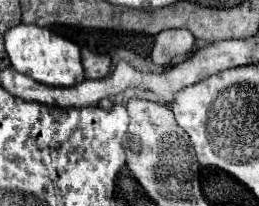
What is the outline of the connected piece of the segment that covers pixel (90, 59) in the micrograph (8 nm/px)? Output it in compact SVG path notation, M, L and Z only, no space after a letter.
M87 47L81 48L81 60L86 71L86 79L102 79L108 75L112 59L110 55L100 55Z

